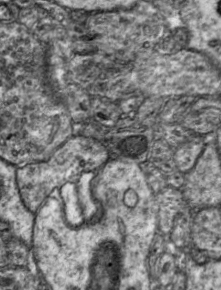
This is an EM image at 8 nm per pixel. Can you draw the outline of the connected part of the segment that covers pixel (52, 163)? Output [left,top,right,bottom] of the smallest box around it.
[17,133,110,214]

